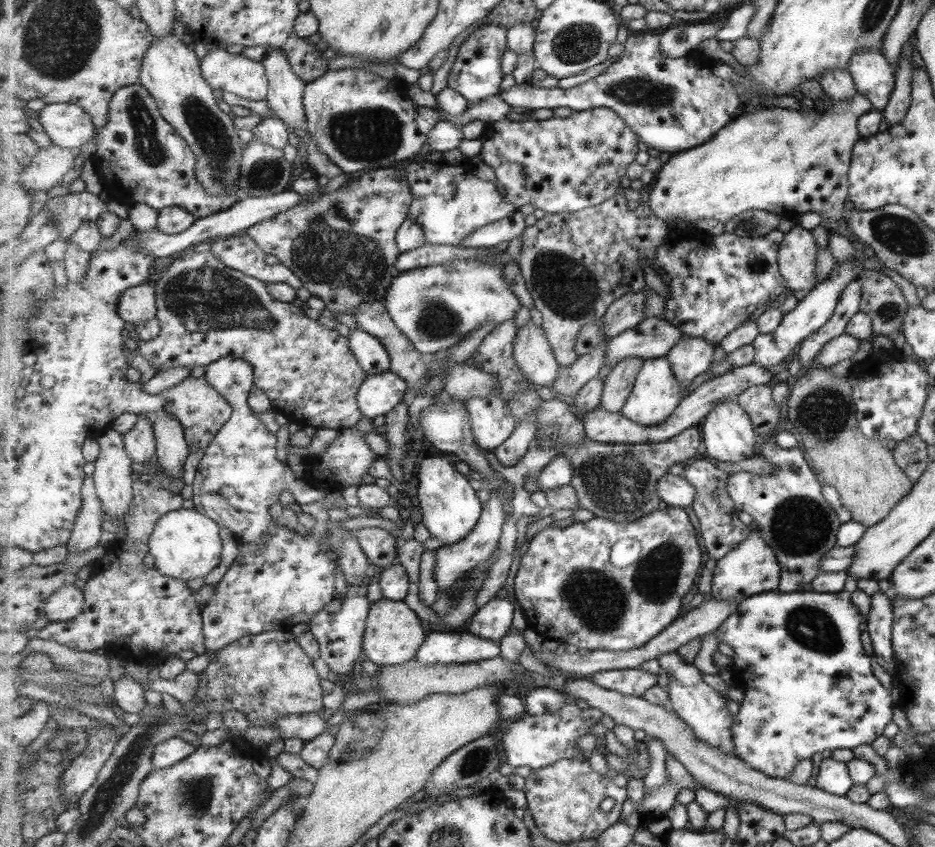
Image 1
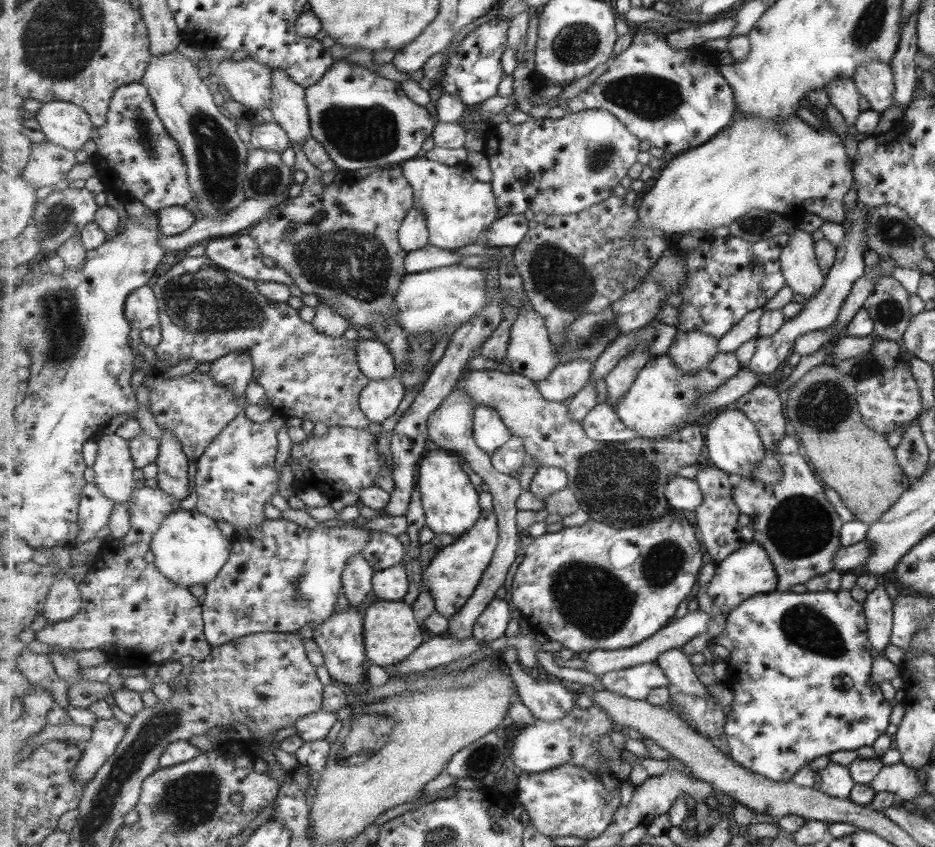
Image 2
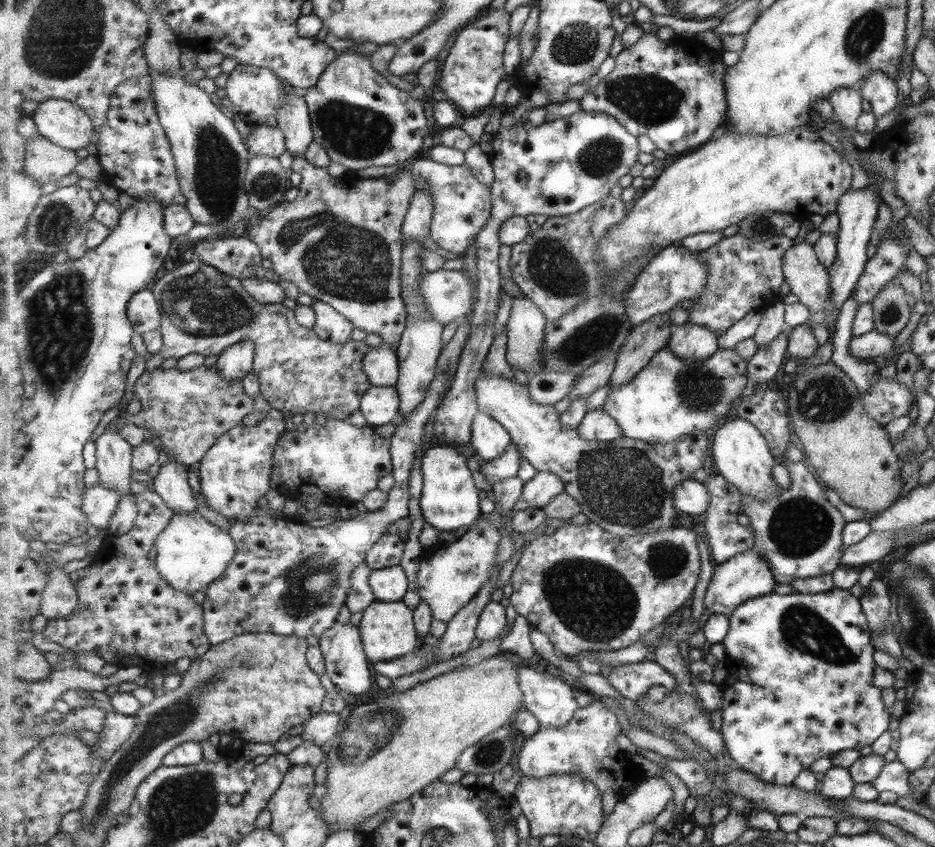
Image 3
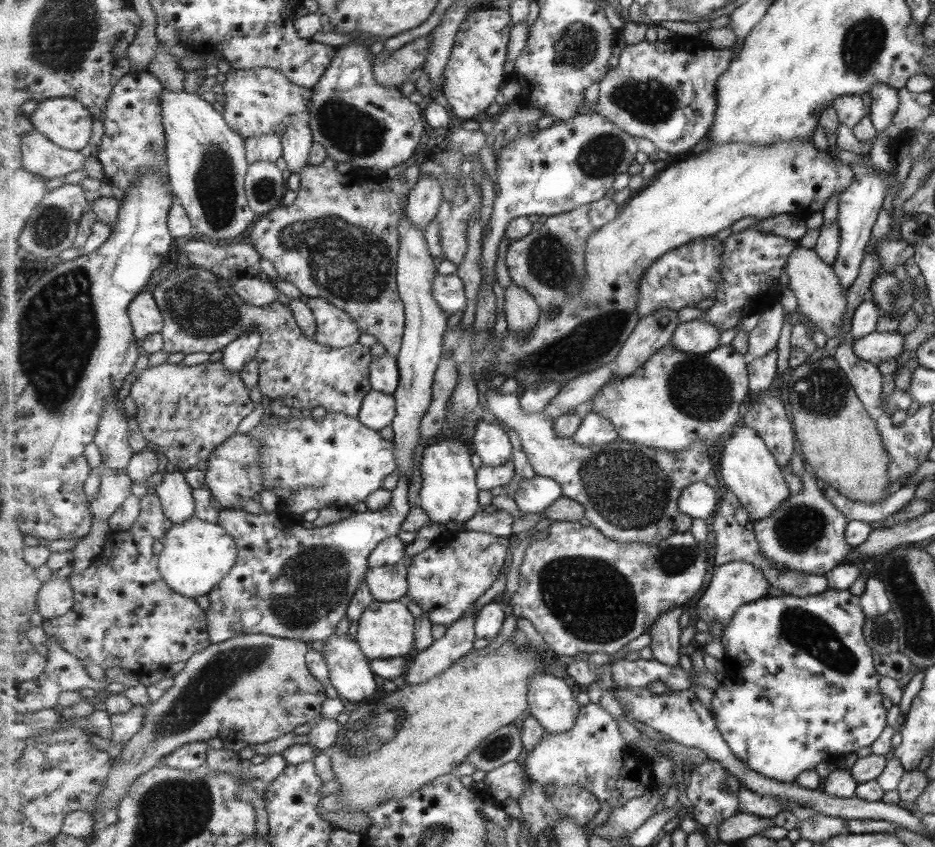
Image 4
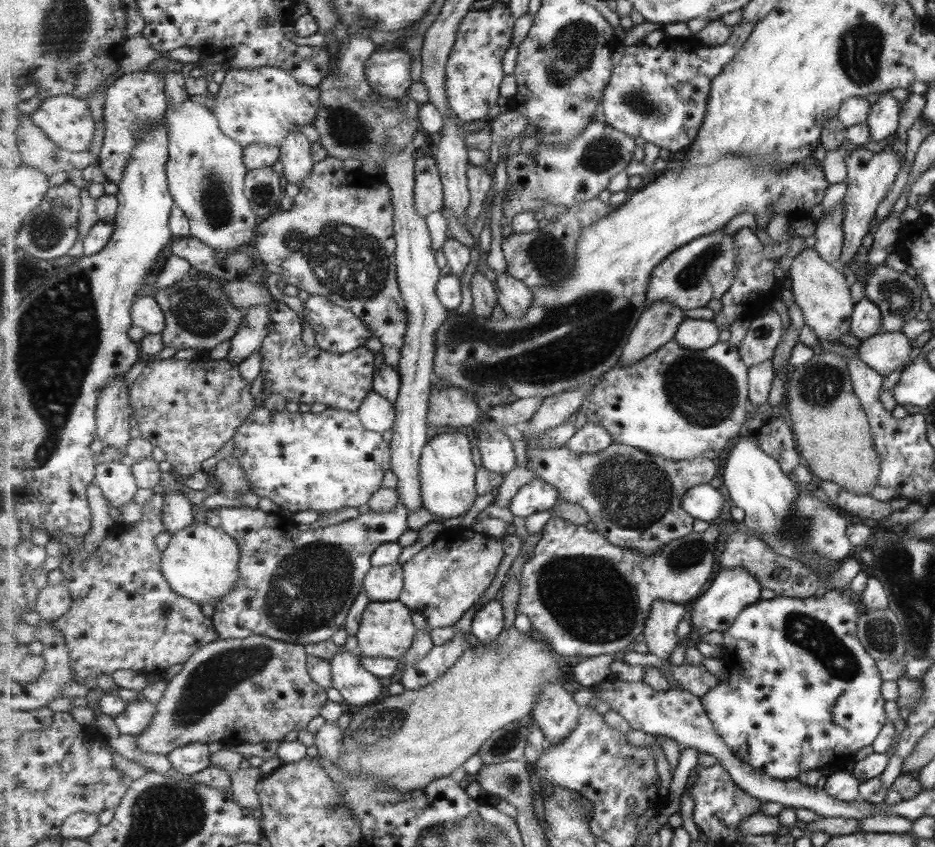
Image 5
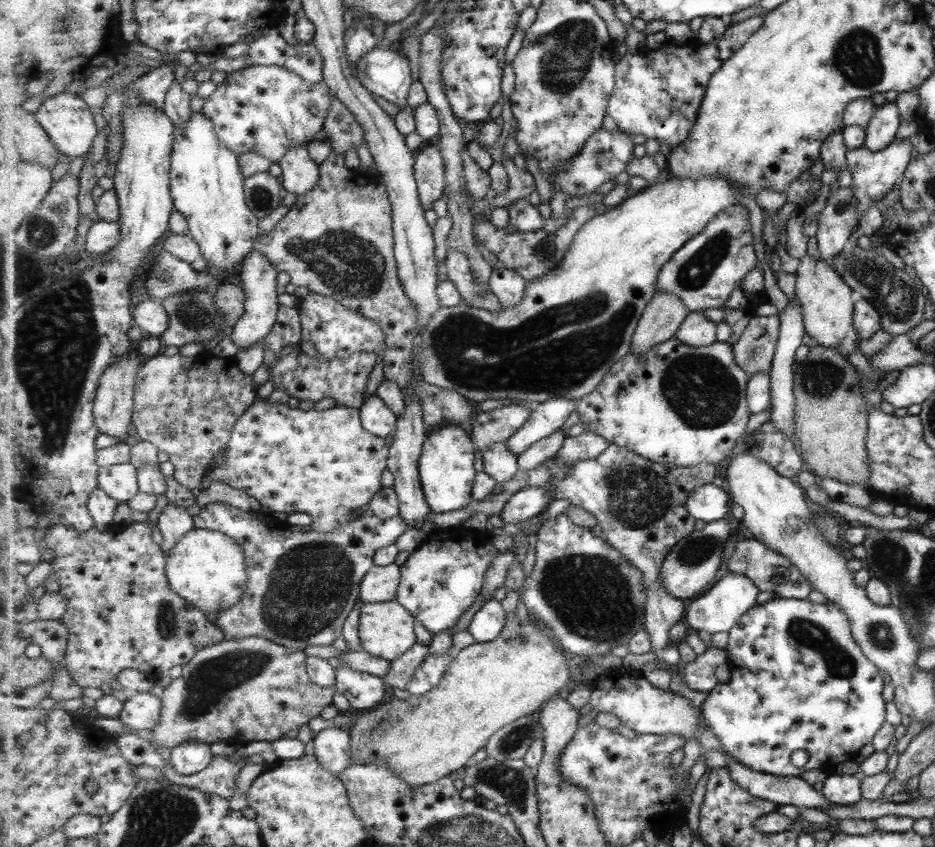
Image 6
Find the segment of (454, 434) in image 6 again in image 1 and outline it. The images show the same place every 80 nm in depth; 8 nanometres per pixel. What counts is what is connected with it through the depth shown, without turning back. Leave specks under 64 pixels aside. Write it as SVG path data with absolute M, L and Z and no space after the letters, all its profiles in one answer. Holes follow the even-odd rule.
M423 456L418 468L418 488L415 491L417 504L423 512L423 524L433 537L442 540L443 546L459 542L467 536L480 521L484 502L477 490L473 490L470 477L461 474L451 462L443 456Z

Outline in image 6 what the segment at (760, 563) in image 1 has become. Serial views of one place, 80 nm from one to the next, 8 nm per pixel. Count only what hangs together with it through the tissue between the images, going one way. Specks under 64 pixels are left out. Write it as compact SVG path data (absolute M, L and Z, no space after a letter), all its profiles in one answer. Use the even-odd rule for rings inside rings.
M729 572L704 595L694 599L688 606L685 625L688 629L705 630L711 635L719 634L719 632L730 632L741 622L744 614L758 605L757 596L759 594L761 594L760 588L748 577L748 574Z

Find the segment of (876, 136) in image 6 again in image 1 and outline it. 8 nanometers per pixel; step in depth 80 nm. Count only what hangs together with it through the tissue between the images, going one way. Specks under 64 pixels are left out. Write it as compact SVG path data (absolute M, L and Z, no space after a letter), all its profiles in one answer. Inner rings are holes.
M862 48L857 51L856 55L850 58L848 71L856 92L872 104L873 110L881 111L885 108L894 87L894 70L883 58L881 51L876 48Z

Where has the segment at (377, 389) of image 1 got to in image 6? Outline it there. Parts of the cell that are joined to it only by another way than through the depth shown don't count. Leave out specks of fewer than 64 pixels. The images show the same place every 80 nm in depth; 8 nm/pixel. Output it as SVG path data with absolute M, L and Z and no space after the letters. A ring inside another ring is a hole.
M377 394L369 396L360 410L365 431L381 439L396 435L398 416Z

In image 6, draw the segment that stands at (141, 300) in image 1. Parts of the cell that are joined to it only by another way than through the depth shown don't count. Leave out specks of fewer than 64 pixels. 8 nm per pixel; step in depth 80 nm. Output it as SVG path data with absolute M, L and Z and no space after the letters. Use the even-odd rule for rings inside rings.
M147 299L136 305L134 322L141 328L144 335L162 337L170 327L170 316L162 301Z

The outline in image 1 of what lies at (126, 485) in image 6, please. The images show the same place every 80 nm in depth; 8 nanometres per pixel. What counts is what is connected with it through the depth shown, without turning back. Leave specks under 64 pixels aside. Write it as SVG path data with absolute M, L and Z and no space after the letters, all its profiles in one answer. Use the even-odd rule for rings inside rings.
M91 476L85 479L82 497L83 508L77 518L73 537L67 546L67 550L71 554L99 546L104 529L107 527L103 502L99 498L96 482Z

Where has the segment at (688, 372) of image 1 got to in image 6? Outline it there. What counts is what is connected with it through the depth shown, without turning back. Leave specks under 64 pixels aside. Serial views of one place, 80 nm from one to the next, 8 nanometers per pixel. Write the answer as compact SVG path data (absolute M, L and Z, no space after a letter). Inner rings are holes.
M703 311L690 313L676 337L689 346L702 347L717 342L718 324L711 322Z

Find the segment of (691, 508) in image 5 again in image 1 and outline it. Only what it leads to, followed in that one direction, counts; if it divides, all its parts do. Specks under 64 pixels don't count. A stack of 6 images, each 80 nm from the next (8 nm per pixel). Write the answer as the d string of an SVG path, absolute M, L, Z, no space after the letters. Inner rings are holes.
M668 474L662 478L658 487L661 500L665 506L687 508L695 503L697 489L695 485L685 476Z

